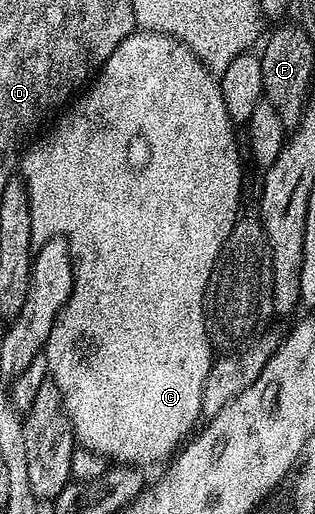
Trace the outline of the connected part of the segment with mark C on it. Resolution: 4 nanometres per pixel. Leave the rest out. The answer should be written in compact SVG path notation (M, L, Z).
M143 30L131 32L122 42L118 42L114 54L110 54L110 58L101 64L94 79L75 97L68 110L25 154L20 164L24 171L22 179L28 191L33 233L45 232L44 236L48 238L64 237L72 255L72 293L61 306L59 316L50 330L46 345L48 371L58 390L62 390L72 432L79 447L94 450L94 454L104 456L116 464L156 464L159 460L167 461L193 435L202 420L202 390L206 386L206 374L210 374L214 359L214 349L212 341L208 339L204 317L204 293L208 291L208 279L212 276L214 262L242 212L240 152L236 149L236 136L232 133L234 123L228 117L220 81L208 71L208 67L181 40Z

